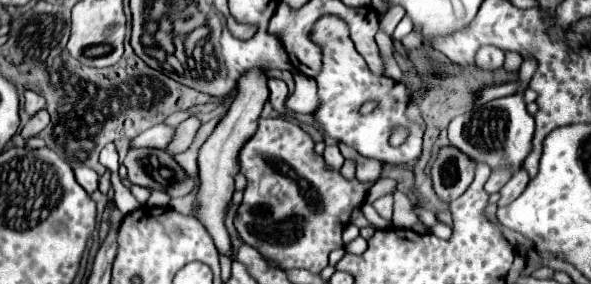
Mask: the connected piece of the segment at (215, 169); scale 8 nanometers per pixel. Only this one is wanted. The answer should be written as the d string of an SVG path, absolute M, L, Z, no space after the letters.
M248 71L248 75L242 75L238 81L238 97L234 99L234 103L230 105L228 113L222 117L222 121L216 125L214 133L206 139L206 143L200 147L200 155L198 155L198 167L200 167L200 221L204 223L204 227L208 229L208 233L212 235L218 251L224 251L230 257L230 237L228 231L224 227L224 207L228 205L228 201L232 199L234 193L234 177L238 175L236 167L236 155L240 151L240 143L244 143L244 139L248 139L248 135L252 135L252 131L256 131L256 119L260 117L262 105L268 99L268 85L266 85L266 73L264 71Z

